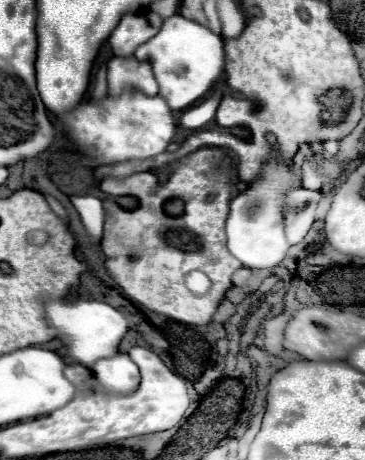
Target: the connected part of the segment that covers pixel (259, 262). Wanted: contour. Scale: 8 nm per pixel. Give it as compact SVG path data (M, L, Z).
M269 160L265 162L261 176L231 200L225 226L227 248L235 258L241 260L245 268L273 268L285 258L289 244L283 232L283 198L291 188L295 188L295 180L297 176L289 164L281 160Z

